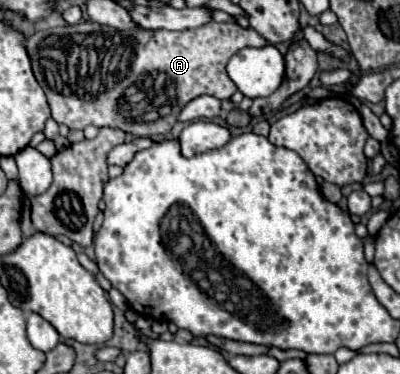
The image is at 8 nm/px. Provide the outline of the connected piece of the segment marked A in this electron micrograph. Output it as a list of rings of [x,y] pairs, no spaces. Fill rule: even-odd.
[[[83,21],[77,25],[63,25],[63,27],[53,27],[53,29],[43,29],[33,33],[31,37],[25,39],[25,49],[29,53],[31,59],[31,67],[33,67],[33,75],[37,79],[37,83],[41,85],[41,89],[47,95],[49,107],[51,107],[51,115],[59,125],[67,125],[69,129],[85,129],[87,125],[95,125],[95,127],[113,127],[113,129],[121,129],[125,133],[133,133],[135,137],[151,137],[151,135],[167,135],[171,131],[171,127],[177,123],[177,115],[181,113],[181,109],[195,97],[199,95],[213,95],[217,99],[229,99],[235,91],[237,85],[229,79],[227,75],[227,61],[241,49],[245,47],[265,47],[267,41],[255,31],[255,29],[243,29],[237,23],[217,23],[217,21],[209,21],[209,25],[197,27],[197,29],[185,29],[185,31],[167,31],[167,29],[133,29],[133,33],[125,33],[119,29],[109,29],[107,25],[97,25],[93,21]]]

